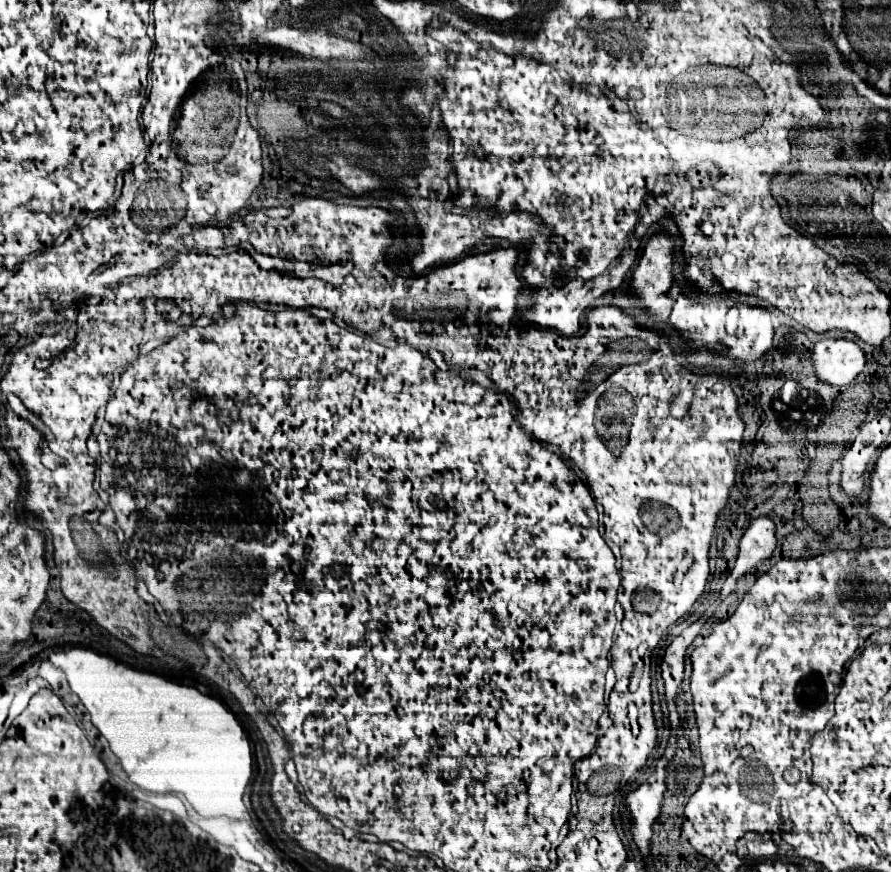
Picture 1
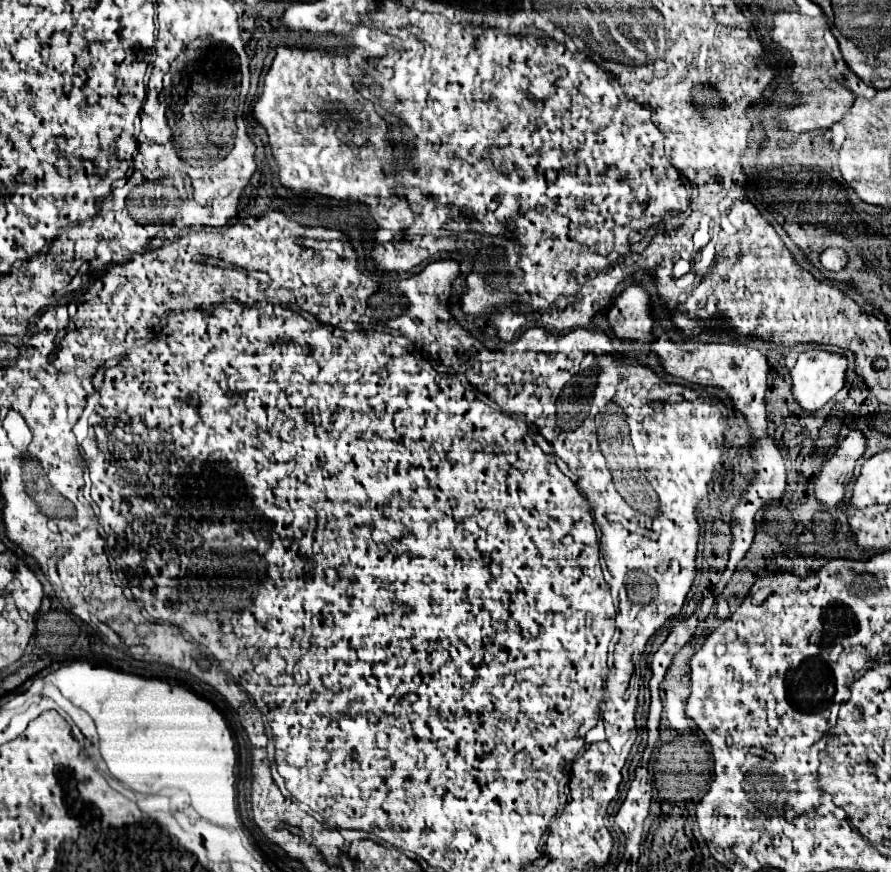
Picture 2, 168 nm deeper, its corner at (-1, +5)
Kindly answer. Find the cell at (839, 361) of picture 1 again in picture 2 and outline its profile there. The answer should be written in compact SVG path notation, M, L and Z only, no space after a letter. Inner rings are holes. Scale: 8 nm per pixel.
M815 346L809 348L807 352L801 352L795 366L791 368L795 402L809 412L819 410L845 386L845 378L847 378L845 374L847 374L847 356L837 354L837 352L827 352Z

